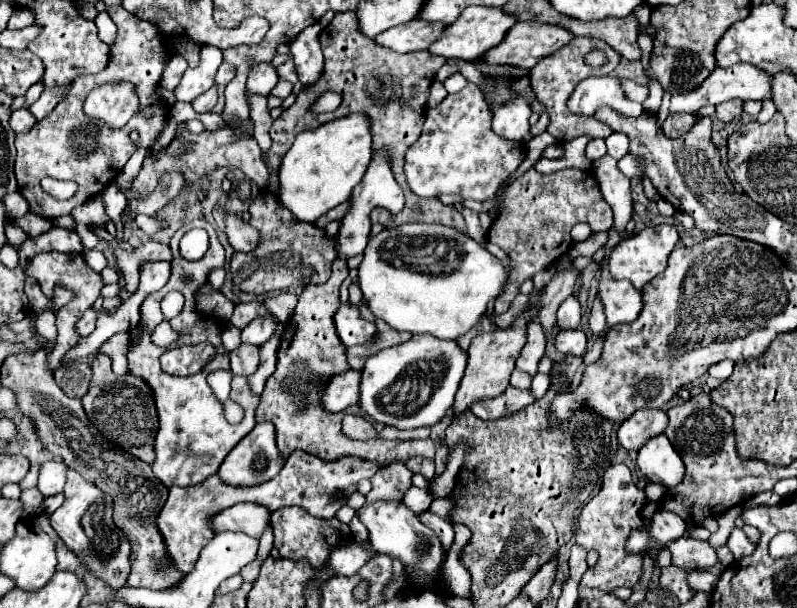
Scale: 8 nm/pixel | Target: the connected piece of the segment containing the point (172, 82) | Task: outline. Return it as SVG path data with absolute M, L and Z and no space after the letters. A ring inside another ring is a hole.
M173 55L171 61L167 63L165 71L163 71L161 85L163 85L165 89L173 91L173 89L179 85L179 81L181 81L181 77L183 77L183 73L185 73L187 67L189 67L189 65L187 65L187 61L185 61L181 55Z

